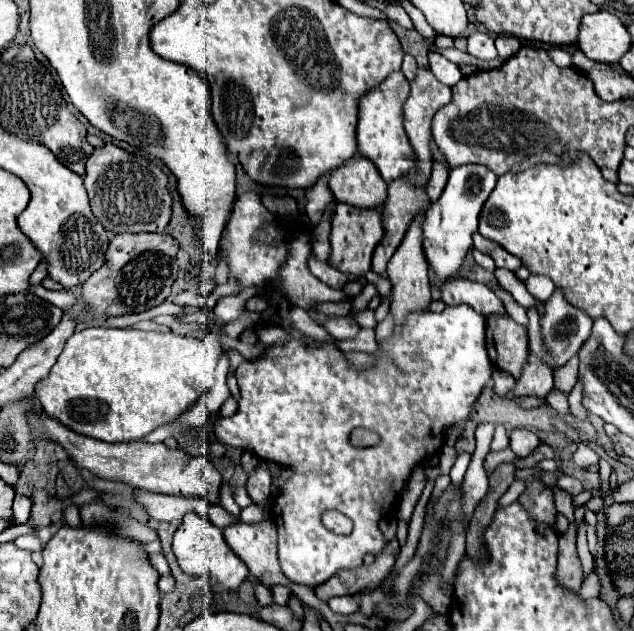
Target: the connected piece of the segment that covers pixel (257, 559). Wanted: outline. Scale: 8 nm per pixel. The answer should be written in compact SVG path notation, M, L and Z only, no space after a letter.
M271 520L261 524L233 524L223 530L231 550L247 564L251 576L255 576L267 588L277 584L291 586L291 580L283 574L277 560L277 530Z

